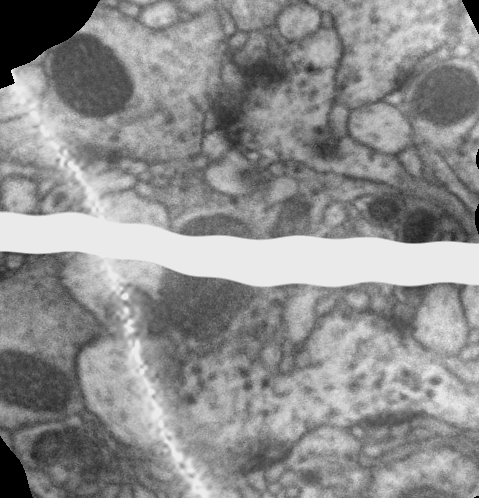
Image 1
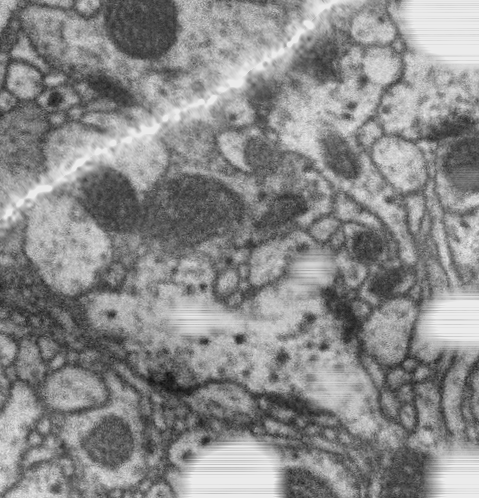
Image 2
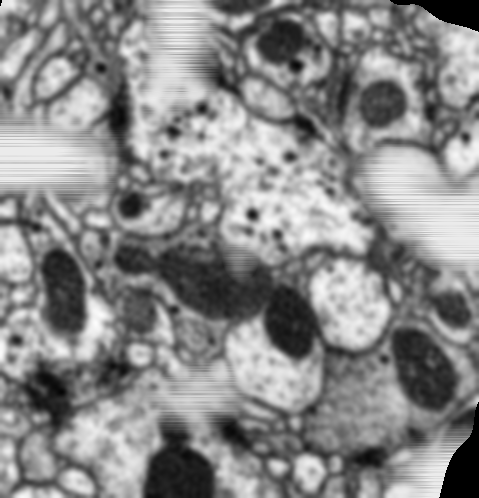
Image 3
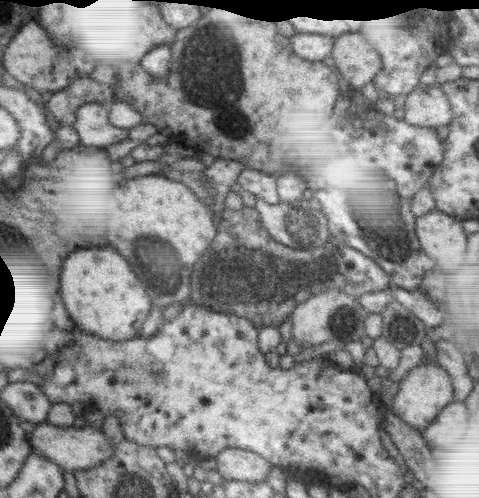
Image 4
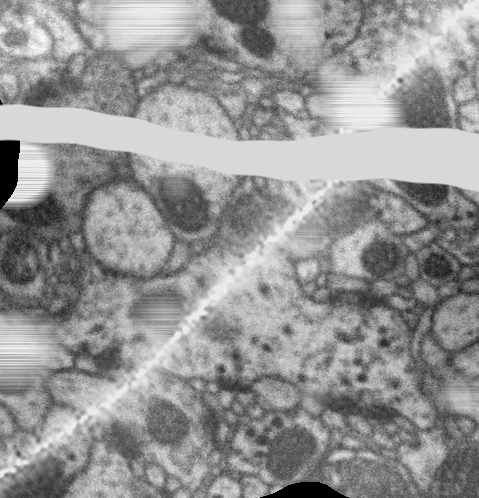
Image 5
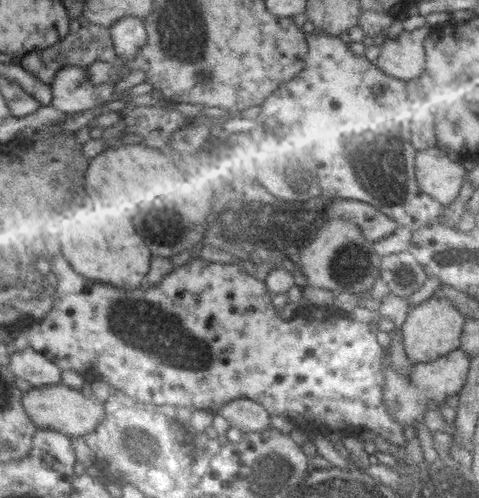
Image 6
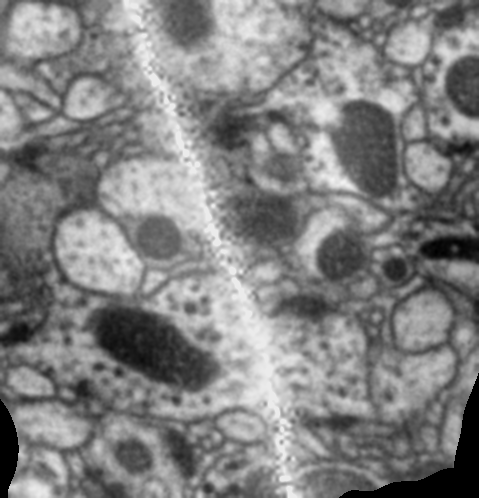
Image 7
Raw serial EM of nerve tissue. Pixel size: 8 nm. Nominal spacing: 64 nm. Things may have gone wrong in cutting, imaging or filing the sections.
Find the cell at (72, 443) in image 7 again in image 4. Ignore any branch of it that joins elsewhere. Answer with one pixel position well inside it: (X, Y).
(74, 449)

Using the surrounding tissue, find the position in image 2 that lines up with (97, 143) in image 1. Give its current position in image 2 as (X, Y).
(118, 80)

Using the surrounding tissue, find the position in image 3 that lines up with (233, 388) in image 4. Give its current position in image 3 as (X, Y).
(253, 177)

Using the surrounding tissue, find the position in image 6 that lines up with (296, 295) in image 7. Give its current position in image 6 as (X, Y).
(308, 303)

